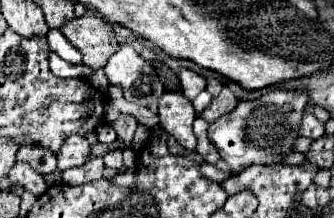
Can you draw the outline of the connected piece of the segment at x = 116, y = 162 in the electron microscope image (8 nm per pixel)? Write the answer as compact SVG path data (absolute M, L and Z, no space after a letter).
M120 149L108 151L108 153L104 155L104 163L106 163L106 167L112 167L112 169L122 169L122 151L120 151Z

